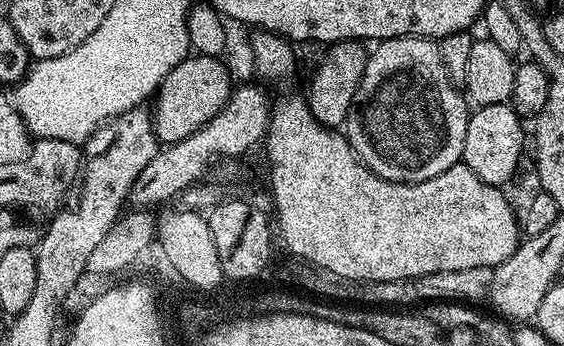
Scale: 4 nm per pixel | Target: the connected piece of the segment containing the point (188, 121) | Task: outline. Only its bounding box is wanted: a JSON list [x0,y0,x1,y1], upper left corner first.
[152,55,232,146]

